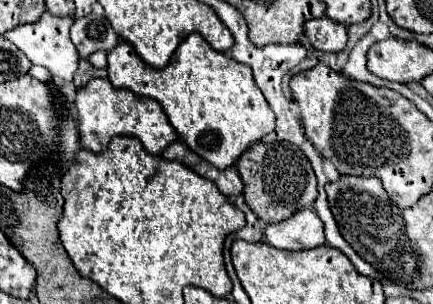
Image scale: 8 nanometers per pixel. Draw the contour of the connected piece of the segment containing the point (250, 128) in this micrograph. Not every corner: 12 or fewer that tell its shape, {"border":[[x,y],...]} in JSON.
{"border":[[198,33],[152,69],[108,53],[116,89],[156,99],[218,169],[274,131],[248,65]]}

